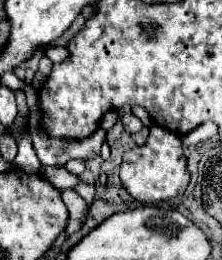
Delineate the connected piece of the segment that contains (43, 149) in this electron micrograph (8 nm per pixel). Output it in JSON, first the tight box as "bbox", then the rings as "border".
{"bbox":[30,104,106,166],"border":[[[38,104],[30,110],[30,136],[34,152],[44,166],[64,166],[68,160],[74,158],[86,162],[94,156],[100,156],[100,148],[106,142],[104,128],[98,128],[92,136],[84,140],[64,140],[50,136],[42,126],[42,110]]]}

